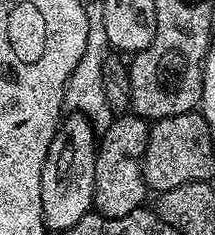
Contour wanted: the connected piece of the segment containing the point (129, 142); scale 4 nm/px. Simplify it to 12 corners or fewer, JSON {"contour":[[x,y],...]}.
{"contour":[[119,115],[96,151],[95,213],[145,205],[149,119]]}

